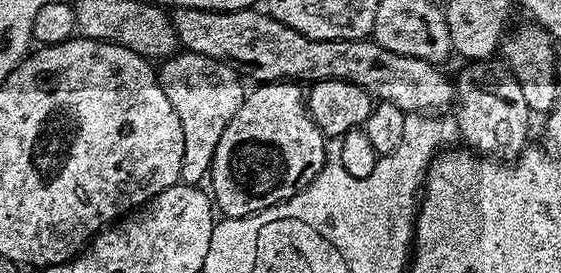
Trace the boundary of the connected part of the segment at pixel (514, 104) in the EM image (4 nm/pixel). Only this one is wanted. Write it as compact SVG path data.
M495 58L467 62L462 66L459 80L457 76L454 81L457 104L460 104L459 120L463 123L462 143L484 157L514 161L528 147L527 131L533 119L531 107L525 102L525 94L521 94L517 78L513 78L506 63Z

